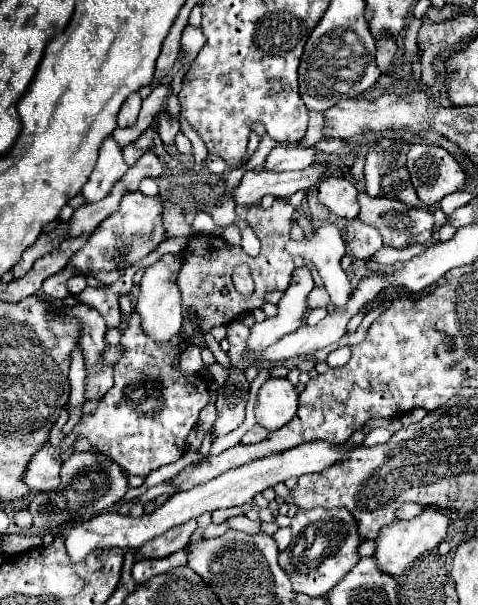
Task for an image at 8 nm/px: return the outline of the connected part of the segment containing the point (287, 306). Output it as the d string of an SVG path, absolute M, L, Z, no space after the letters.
M297 267L293 271L289 289L283 293L277 305L277 315L251 327L251 335L247 341L249 349L261 351L267 345L273 345L283 335L293 333L301 325L301 319L307 311L307 295L313 287L315 285L310 270L307 267Z

